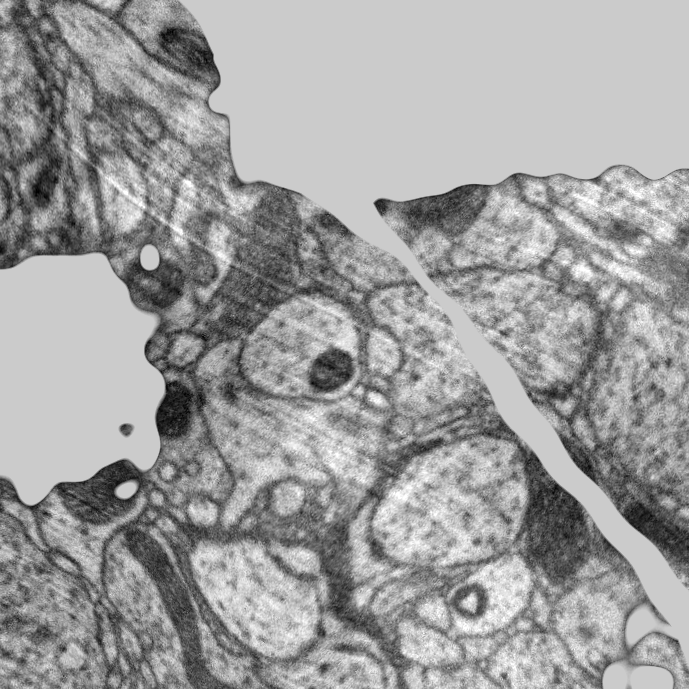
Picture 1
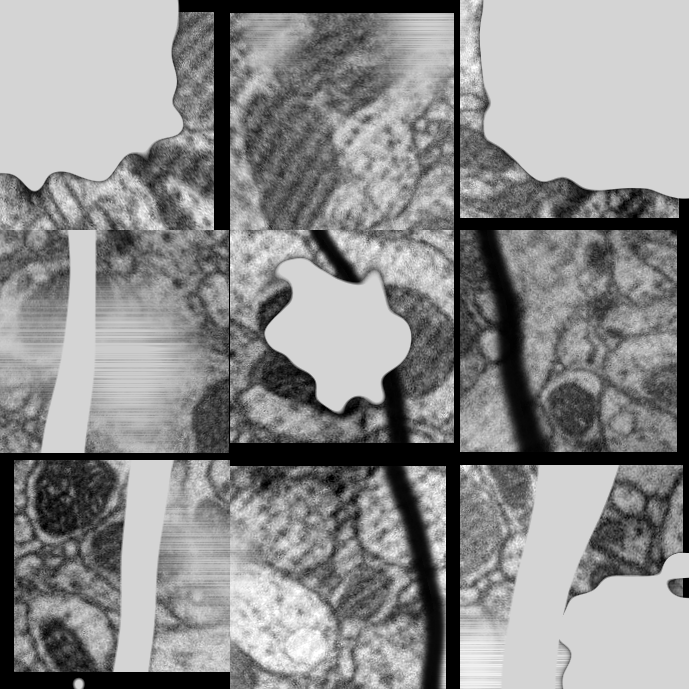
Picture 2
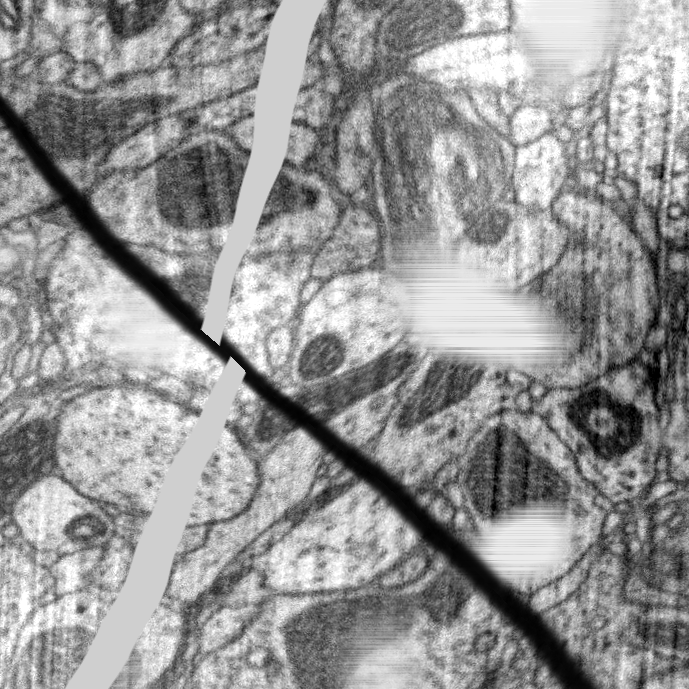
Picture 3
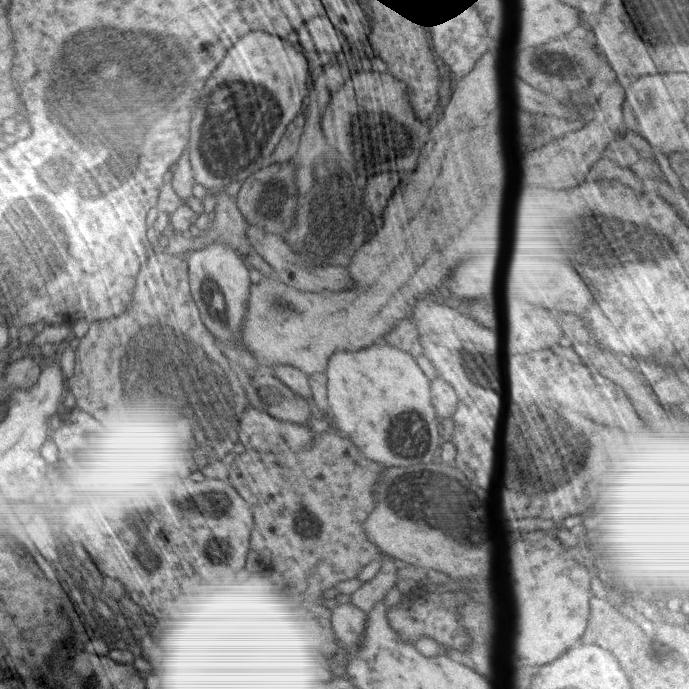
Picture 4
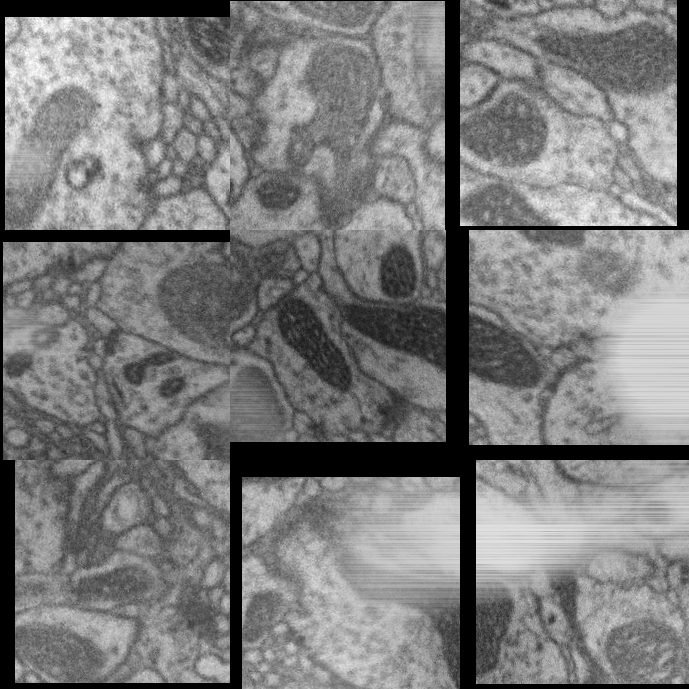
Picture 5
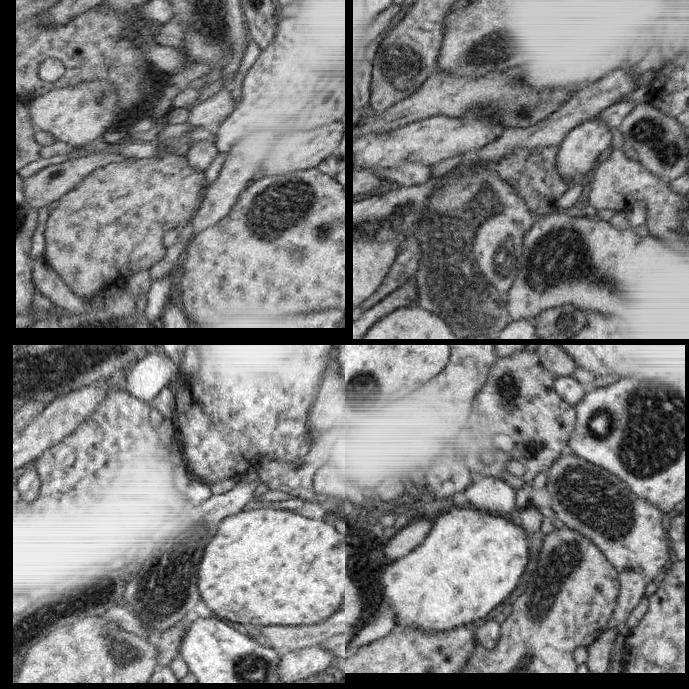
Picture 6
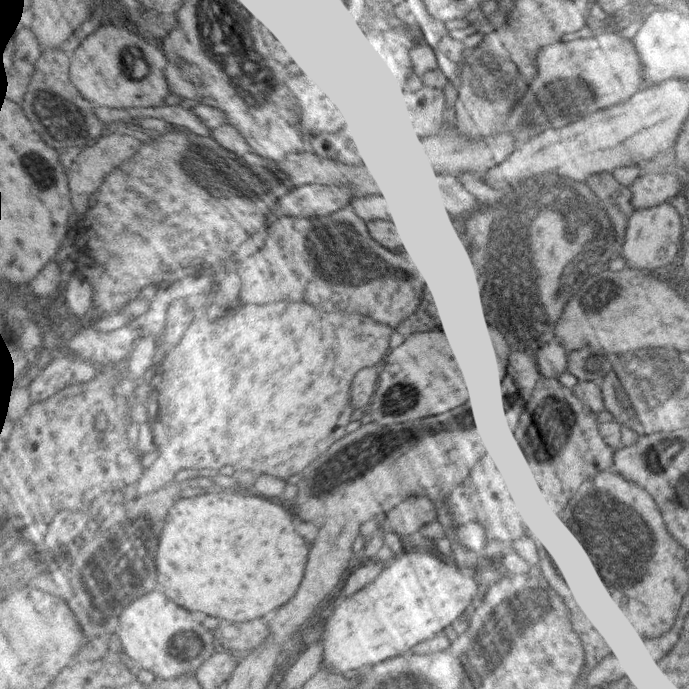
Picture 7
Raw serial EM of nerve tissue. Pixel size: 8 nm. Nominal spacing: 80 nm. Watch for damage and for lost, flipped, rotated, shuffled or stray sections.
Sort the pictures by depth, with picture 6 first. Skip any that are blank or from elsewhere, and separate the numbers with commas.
6, 1, 7, 3, 5, 4, 2

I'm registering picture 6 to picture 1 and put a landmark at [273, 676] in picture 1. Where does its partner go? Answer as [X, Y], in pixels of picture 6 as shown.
[433, 659]

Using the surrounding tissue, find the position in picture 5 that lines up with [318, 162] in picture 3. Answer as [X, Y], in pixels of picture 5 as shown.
[432, 103]

